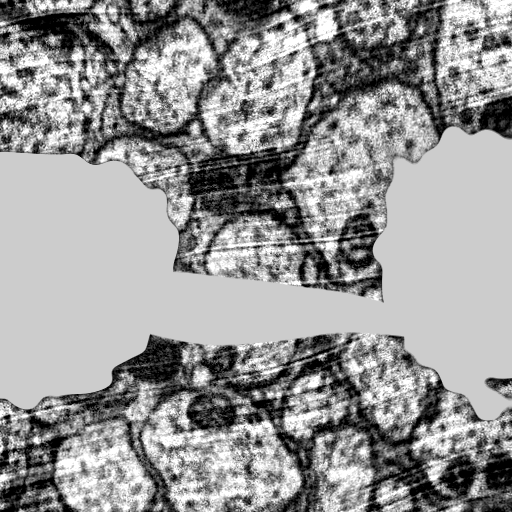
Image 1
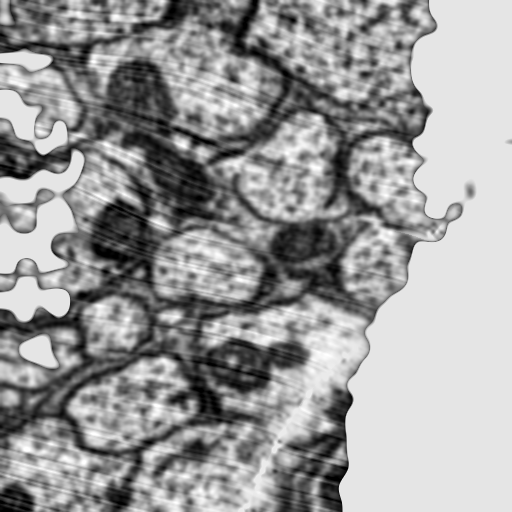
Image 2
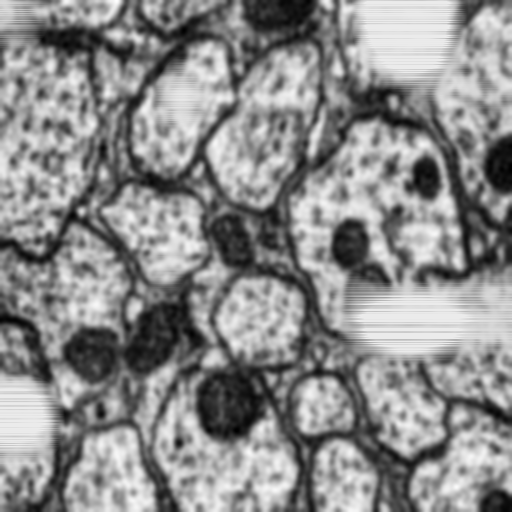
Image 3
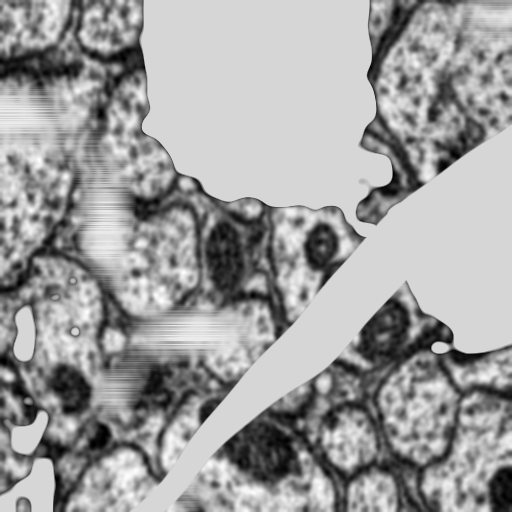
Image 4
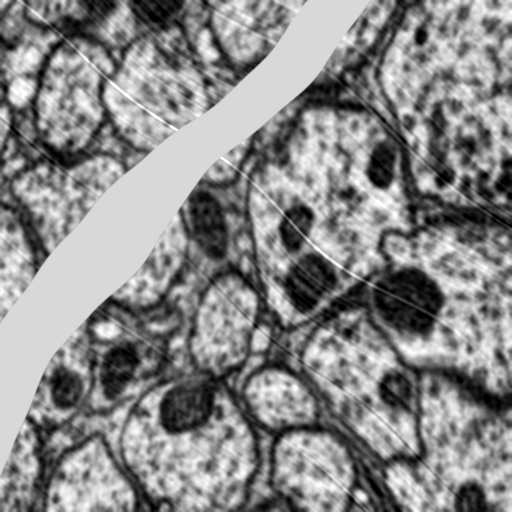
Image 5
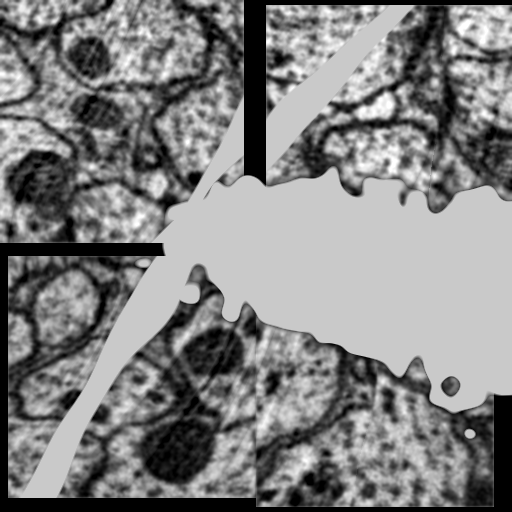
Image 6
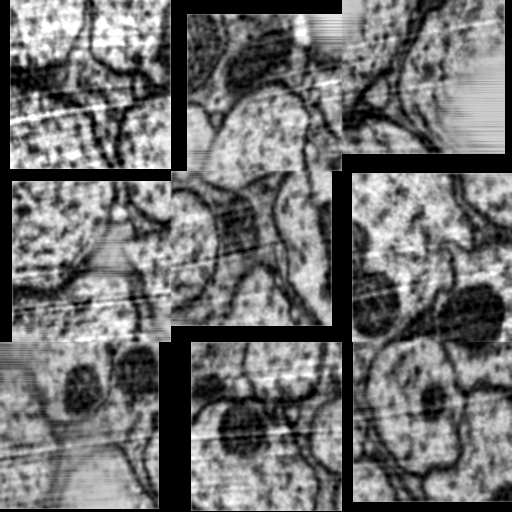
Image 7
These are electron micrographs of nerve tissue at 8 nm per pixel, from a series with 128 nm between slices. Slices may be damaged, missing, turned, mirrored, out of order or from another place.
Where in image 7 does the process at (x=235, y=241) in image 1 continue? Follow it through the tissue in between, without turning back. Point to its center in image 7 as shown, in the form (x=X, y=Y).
(x=284, y=354)

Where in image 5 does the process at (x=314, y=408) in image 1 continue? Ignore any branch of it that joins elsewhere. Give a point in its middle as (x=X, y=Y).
(x=277, y=396)

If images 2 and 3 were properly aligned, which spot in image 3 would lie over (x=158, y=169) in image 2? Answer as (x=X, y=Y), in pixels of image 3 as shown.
(x=158, y=354)

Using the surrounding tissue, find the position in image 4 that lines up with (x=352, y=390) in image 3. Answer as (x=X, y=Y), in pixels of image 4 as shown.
(x=373, y=406)

